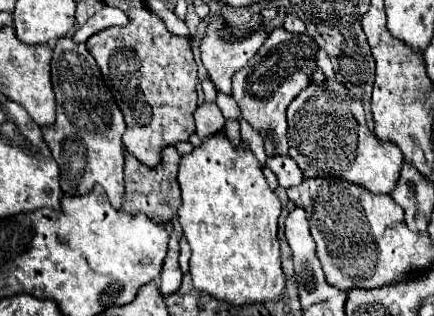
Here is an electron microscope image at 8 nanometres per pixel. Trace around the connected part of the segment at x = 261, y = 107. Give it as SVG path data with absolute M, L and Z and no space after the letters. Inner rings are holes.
M275 28L253 62L233 76L233 98L241 108L241 116L265 138L267 154L287 154L287 120L285 110L295 96L311 84L311 76L317 70L315 58L317 42L309 34L293 34L285 28Z

